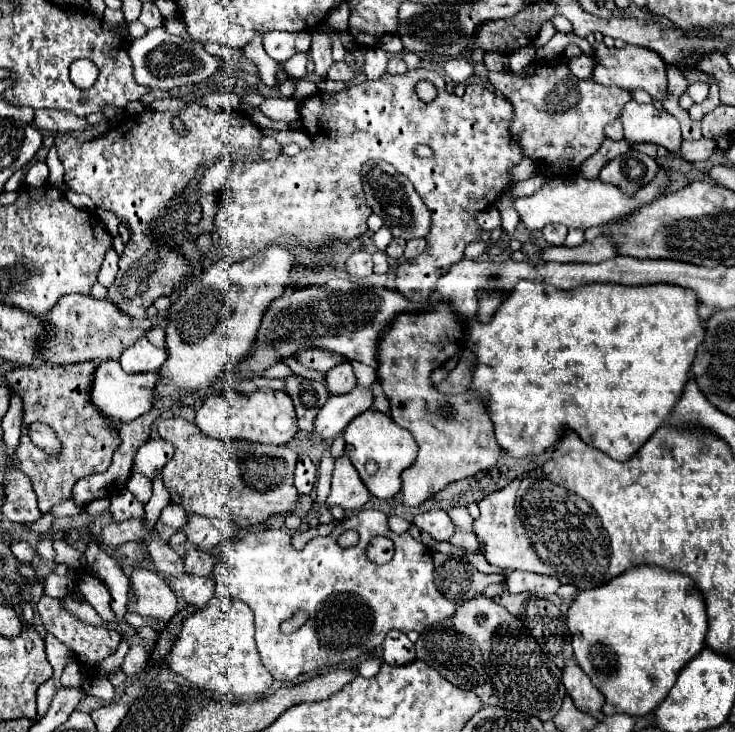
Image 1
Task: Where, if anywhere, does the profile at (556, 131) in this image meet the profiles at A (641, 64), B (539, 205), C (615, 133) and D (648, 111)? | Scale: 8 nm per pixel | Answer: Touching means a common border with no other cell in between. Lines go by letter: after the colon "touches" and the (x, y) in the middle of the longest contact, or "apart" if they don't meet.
A: touches (609, 86)
B: touches (564, 176)
C: touches (605, 125)
D: touches (622, 107)

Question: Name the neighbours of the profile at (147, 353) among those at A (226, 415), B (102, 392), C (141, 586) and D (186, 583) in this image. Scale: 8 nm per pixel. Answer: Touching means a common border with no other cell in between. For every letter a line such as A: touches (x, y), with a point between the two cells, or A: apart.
A: apart
B: touches (135, 373)
C: apart
D: apart

